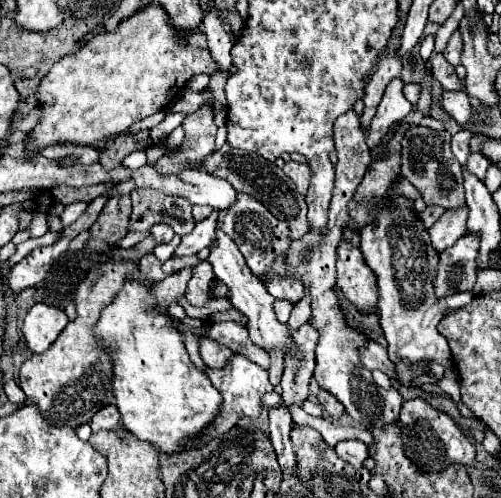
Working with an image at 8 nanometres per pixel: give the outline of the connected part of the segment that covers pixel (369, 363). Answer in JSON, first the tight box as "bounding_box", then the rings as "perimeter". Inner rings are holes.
{"bounding_box":[362,341,398,381],"perimeter":[[[370,341],[364,349],[362,349],[362,365],[370,371],[374,369],[380,369],[382,373],[386,373],[390,379],[396,379],[398,381],[398,375],[396,375],[396,365],[390,361],[388,357],[388,351],[384,347],[380,347],[378,343]]]}

